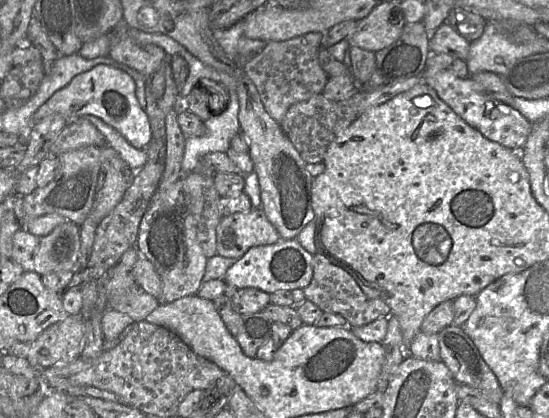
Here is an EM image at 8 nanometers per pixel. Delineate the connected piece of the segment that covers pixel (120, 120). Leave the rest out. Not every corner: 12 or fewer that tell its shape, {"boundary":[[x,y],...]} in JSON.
{"boundary":[[98,64],[40,109],[40,120],[94,115],[138,149],[152,139],[134,79]]}

